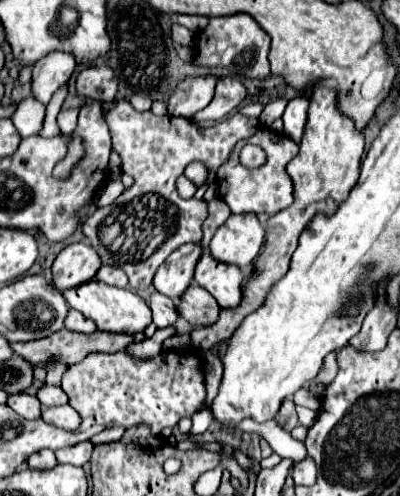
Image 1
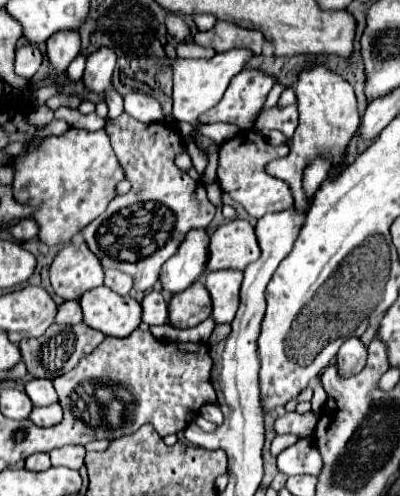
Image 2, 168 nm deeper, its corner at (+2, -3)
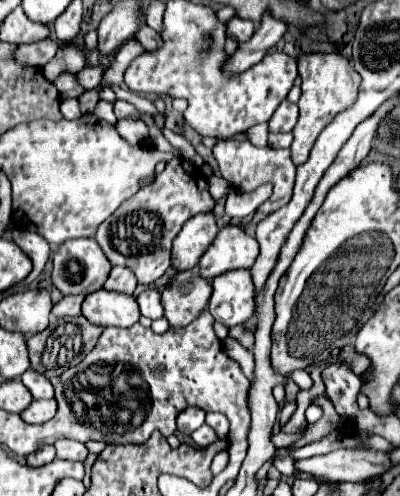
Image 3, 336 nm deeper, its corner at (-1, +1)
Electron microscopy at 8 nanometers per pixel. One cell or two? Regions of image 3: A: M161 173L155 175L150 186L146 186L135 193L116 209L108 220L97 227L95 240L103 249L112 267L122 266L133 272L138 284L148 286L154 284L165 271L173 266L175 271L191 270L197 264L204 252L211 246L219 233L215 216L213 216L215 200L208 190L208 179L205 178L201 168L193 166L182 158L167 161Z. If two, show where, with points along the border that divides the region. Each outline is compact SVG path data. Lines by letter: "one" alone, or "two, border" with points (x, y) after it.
A: two, border (211, 211), (202, 211), (193, 215), (180, 228), (171, 245), (170, 263), (172, 265)

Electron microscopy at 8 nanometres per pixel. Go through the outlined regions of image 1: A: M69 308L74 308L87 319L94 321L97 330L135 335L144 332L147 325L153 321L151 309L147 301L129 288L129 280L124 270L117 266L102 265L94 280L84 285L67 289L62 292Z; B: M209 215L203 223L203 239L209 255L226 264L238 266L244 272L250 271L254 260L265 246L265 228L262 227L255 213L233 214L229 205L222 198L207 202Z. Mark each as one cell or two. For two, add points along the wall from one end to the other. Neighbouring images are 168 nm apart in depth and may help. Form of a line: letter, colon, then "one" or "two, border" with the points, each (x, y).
A: two, border (95, 278), (108, 285), (128, 288)
B: two, border (233, 214), (215, 231), (207, 244)

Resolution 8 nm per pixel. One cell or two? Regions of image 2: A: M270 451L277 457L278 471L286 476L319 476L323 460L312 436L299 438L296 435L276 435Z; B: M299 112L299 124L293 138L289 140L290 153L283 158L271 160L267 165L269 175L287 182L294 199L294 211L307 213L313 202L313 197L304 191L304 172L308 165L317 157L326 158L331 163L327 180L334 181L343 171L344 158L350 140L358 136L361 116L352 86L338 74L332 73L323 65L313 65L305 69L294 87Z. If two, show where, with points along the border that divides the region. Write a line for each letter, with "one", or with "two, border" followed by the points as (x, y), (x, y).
A: two, border (299, 438), (286, 447), (277, 457)
B: one

